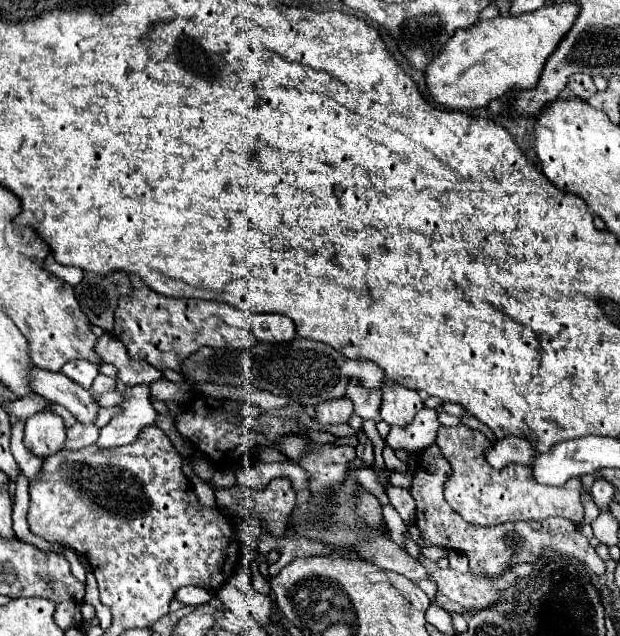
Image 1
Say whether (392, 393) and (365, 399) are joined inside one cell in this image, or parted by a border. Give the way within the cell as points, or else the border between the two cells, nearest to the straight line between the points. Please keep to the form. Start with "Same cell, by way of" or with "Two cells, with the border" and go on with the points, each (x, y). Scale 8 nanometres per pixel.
Two cells, with the border (382, 391), (382, 402), (380, 407), (380, 415), (382, 419)

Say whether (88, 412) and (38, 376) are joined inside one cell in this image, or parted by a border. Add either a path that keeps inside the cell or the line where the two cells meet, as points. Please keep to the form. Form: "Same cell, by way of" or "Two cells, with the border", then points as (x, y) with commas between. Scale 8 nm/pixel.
Same cell, by way of (87, 413), (63, 398)

